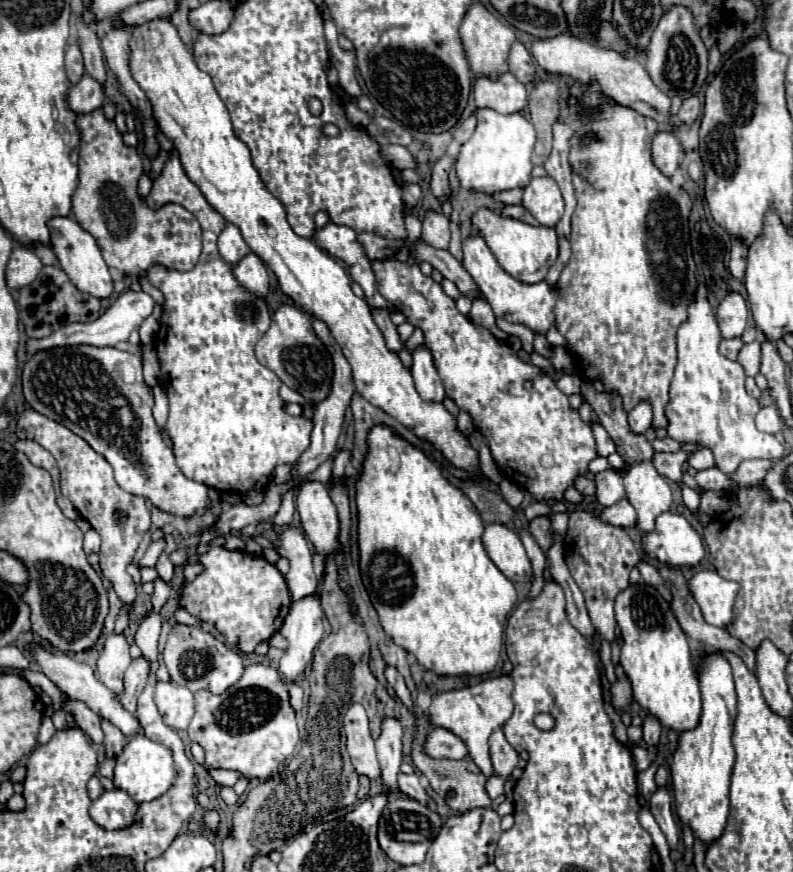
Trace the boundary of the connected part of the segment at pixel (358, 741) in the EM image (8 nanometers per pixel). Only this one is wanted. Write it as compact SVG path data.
M354 703L346 717L344 717L344 731L346 731L346 745L348 753L352 757L352 763L360 775L366 775L368 779L380 777L380 765L376 759L374 739L370 737L368 729L368 717L362 705Z

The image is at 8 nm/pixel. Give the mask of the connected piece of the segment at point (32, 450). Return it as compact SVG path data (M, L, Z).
M28 439L16 441L14 447L20 449L20 451L24 451L32 465L38 465L38 467L42 467L42 469L46 469L46 471L50 471L50 469L54 467L54 457L52 457L46 449L42 449L36 441L28 441Z

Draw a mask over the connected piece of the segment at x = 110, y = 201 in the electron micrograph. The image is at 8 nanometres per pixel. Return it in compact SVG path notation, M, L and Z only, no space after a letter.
M102 109L76 115L76 125L82 131L82 141L78 161L80 185L72 197L72 215L96 239L106 265L130 277L148 277L148 269L154 265L174 271L194 269L202 251L196 217L176 203L166 203L160 209L146 205L144 197L138 195L142 157L136 147L124 145L116 123Z

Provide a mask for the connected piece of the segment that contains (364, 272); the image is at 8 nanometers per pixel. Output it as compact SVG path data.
M328 223L324 229L316 231L314 239L332 257L336 257L348 265L348 273L352 275L352 281L356 281L364 289L368 305L382 305L384 309L388 307L388 303L376 289L372 261L368 259L364 245L358 241L356 231L352 231L350 227L344 227L344 225Z

